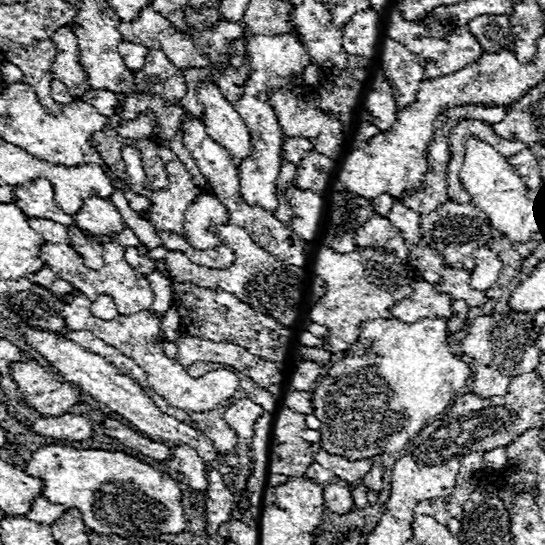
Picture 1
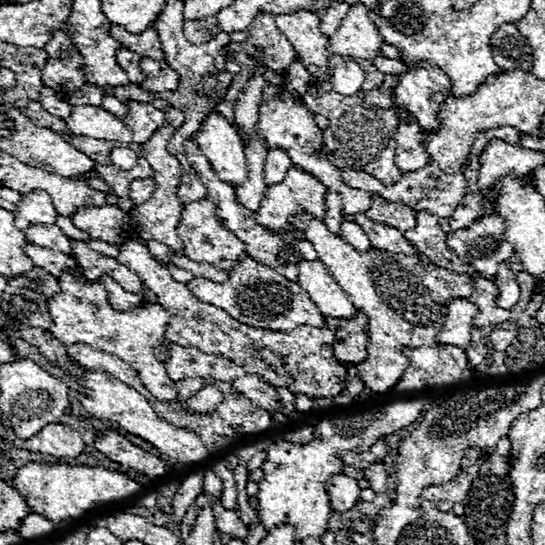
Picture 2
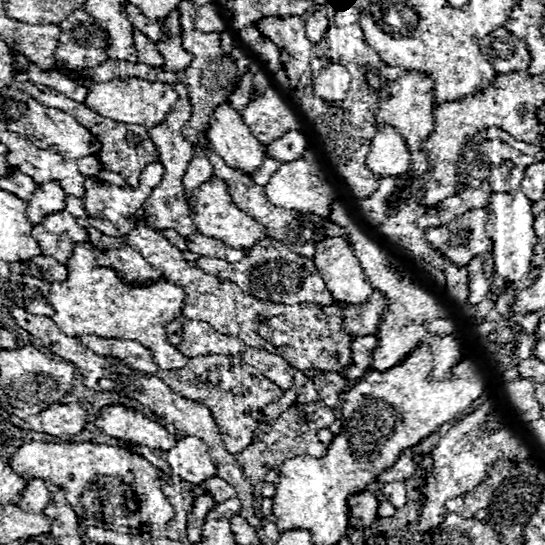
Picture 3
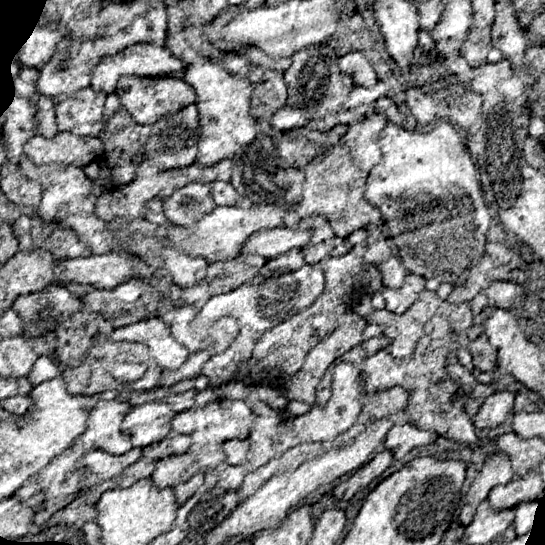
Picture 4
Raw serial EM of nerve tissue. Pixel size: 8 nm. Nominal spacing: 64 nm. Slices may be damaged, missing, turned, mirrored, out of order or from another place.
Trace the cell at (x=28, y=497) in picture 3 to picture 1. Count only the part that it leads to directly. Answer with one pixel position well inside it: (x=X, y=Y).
(x=44, y=513)

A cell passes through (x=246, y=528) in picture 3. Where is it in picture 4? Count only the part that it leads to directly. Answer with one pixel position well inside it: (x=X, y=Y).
(x=493, y=412)

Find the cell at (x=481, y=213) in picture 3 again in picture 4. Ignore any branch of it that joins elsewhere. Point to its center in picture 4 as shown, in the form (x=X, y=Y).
(x=315, y=84)

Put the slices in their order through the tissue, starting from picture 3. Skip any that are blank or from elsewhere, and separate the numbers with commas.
3, 2, 1, 4

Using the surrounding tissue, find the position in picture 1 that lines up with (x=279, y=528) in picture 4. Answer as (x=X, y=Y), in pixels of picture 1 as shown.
(x=50, y=381)

